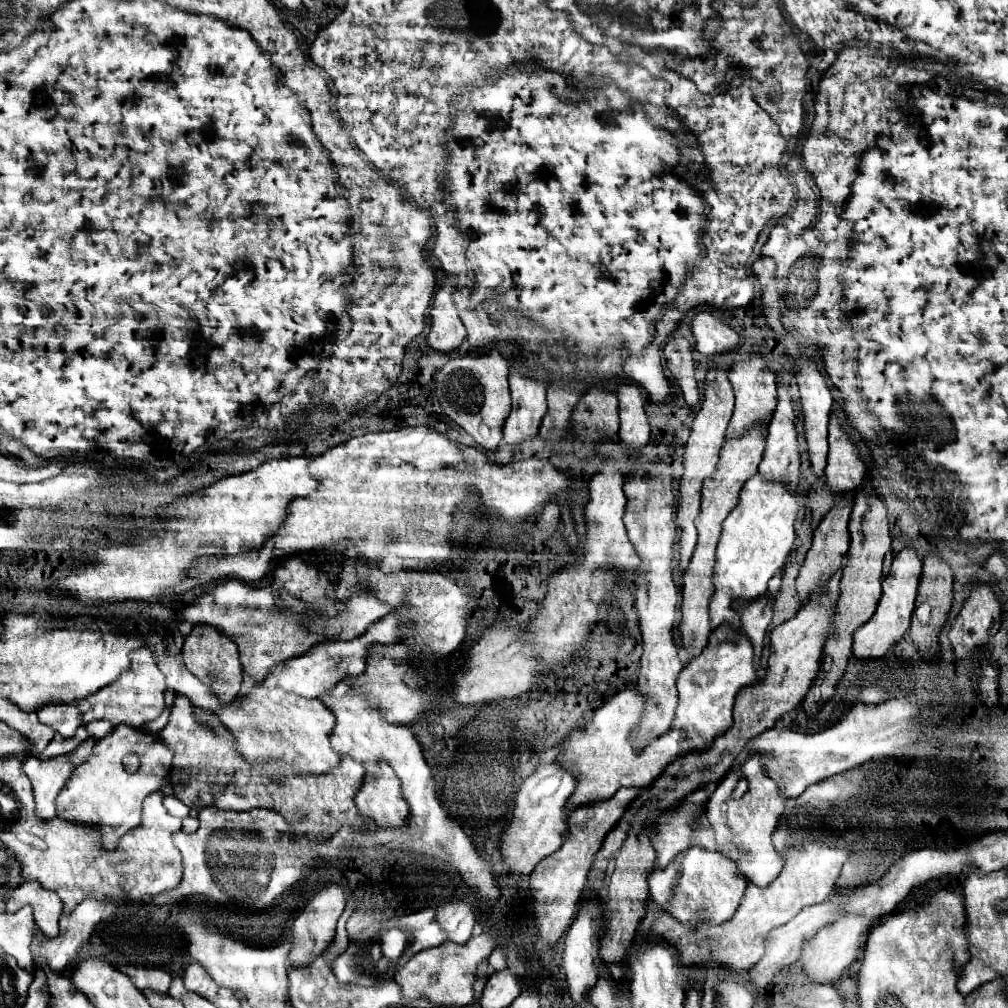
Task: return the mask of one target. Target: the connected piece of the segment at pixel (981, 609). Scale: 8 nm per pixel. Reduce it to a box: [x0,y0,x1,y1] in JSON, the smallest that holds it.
[949,584,1001,658]

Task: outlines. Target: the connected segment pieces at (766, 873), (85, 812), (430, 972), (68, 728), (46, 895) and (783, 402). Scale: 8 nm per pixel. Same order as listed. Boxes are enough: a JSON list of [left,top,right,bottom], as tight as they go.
[[707,754,785,886],[57,726,171,848],[395,934,495,1006],[37,700,83,738],[7,882,63,938],[759,382,801,486]]

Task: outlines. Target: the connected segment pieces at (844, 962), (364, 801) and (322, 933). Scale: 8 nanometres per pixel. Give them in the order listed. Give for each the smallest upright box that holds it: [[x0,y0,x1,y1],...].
[[801,912,871,984],[355,760,409,826],[289,882,345,966]]

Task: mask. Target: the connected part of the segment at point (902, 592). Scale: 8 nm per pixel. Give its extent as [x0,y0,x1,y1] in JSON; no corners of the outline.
[853,544,921,658]

